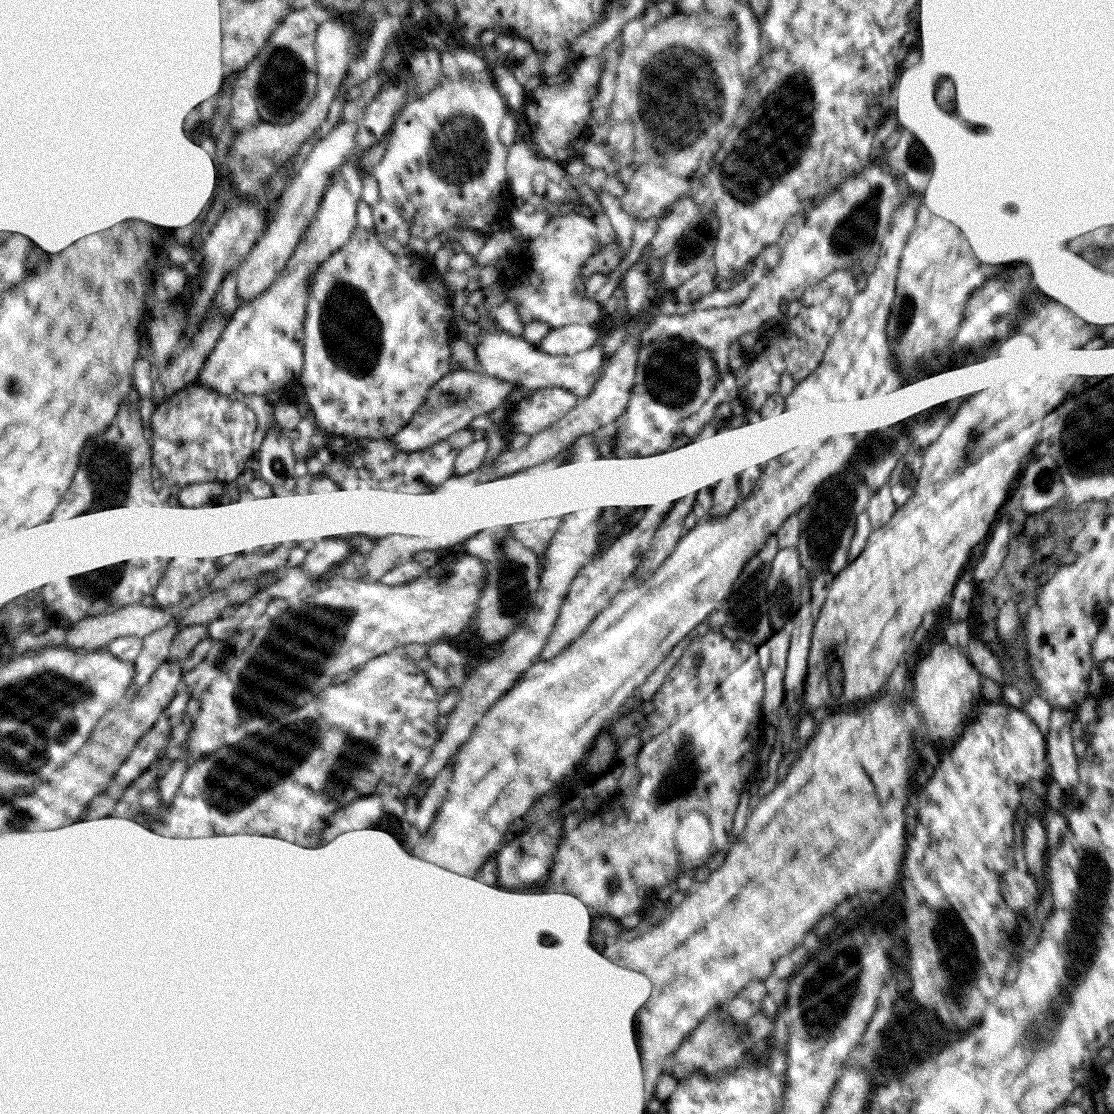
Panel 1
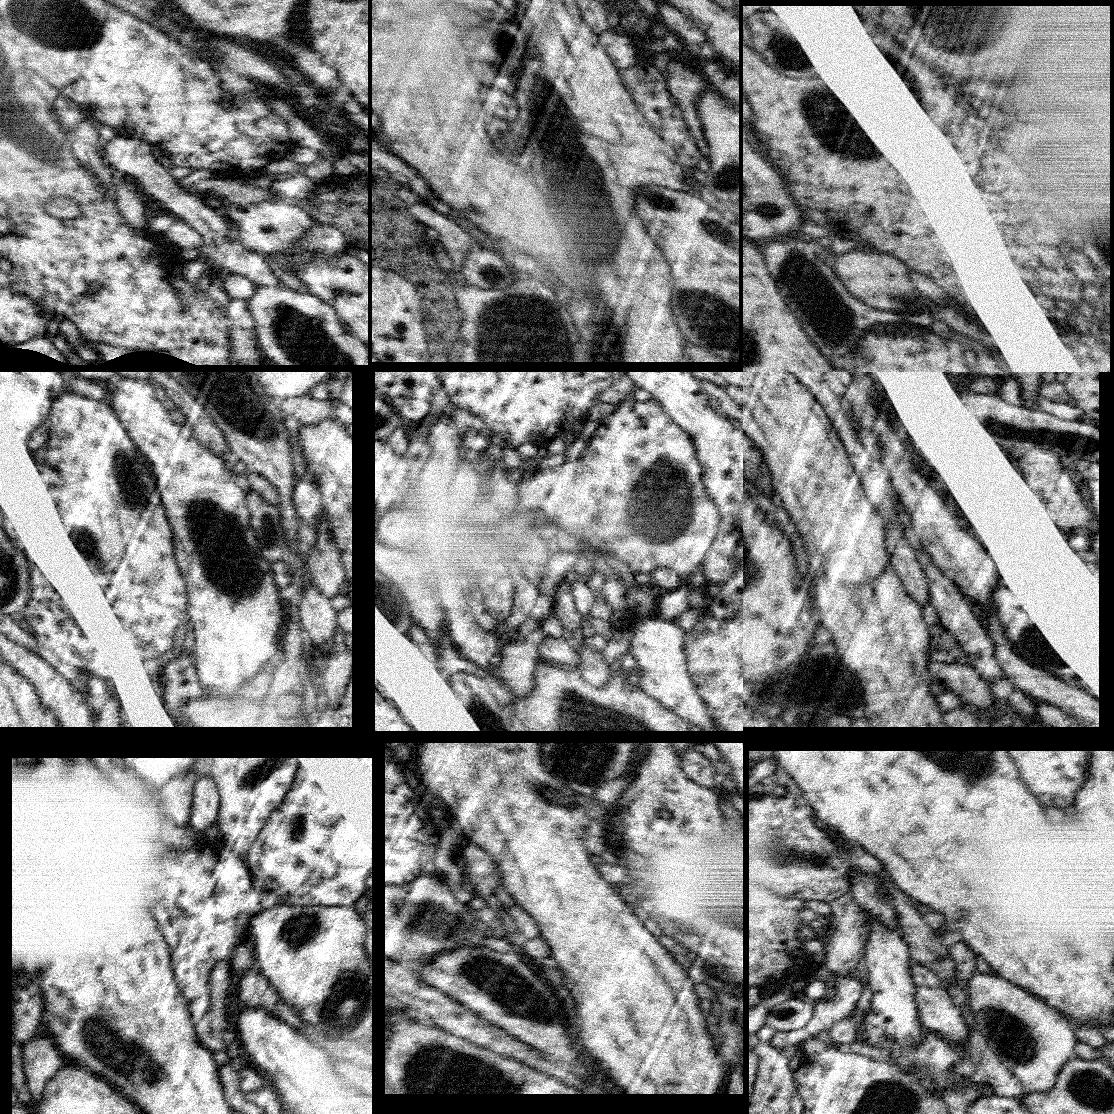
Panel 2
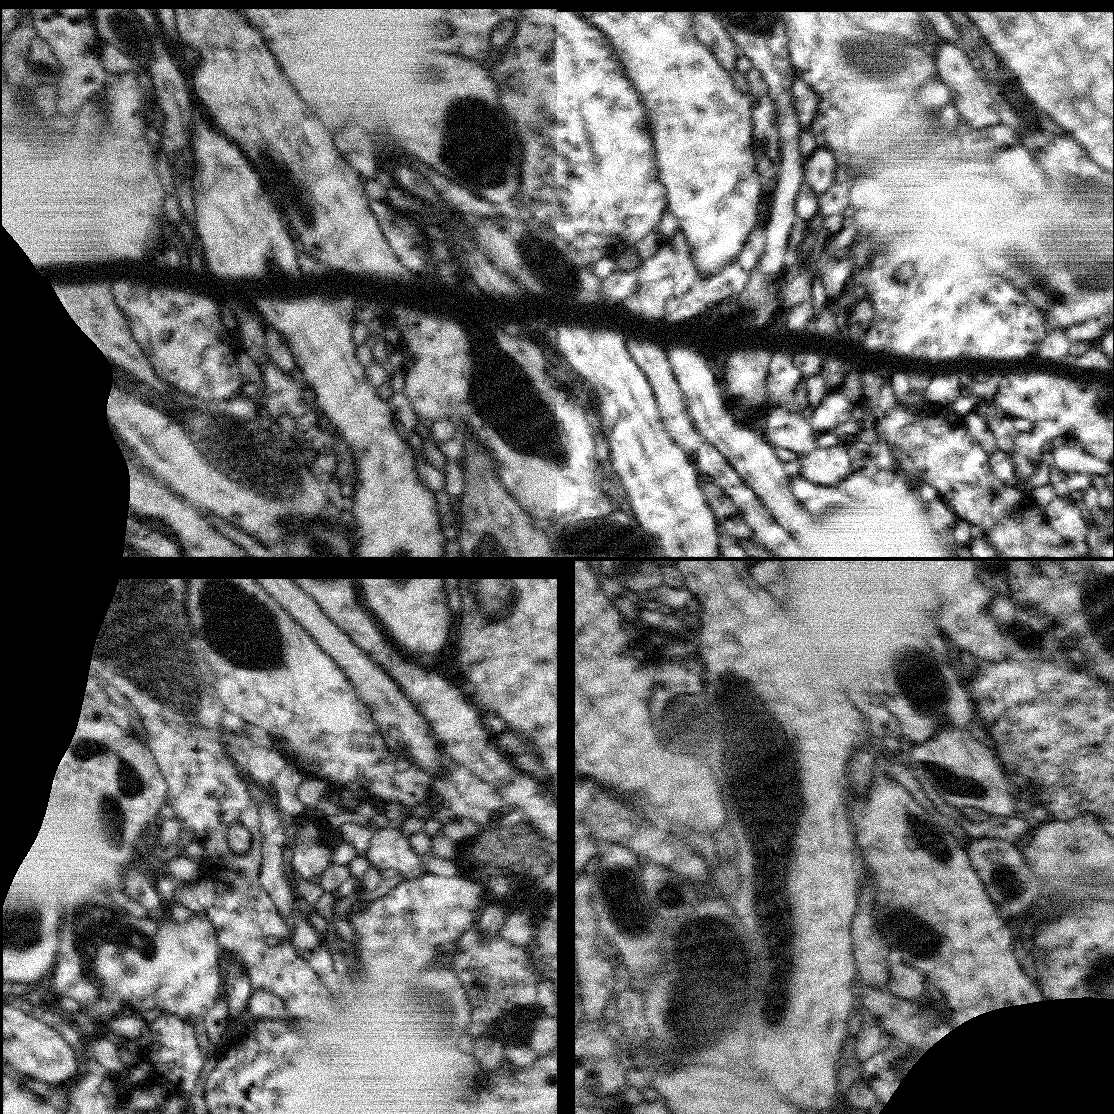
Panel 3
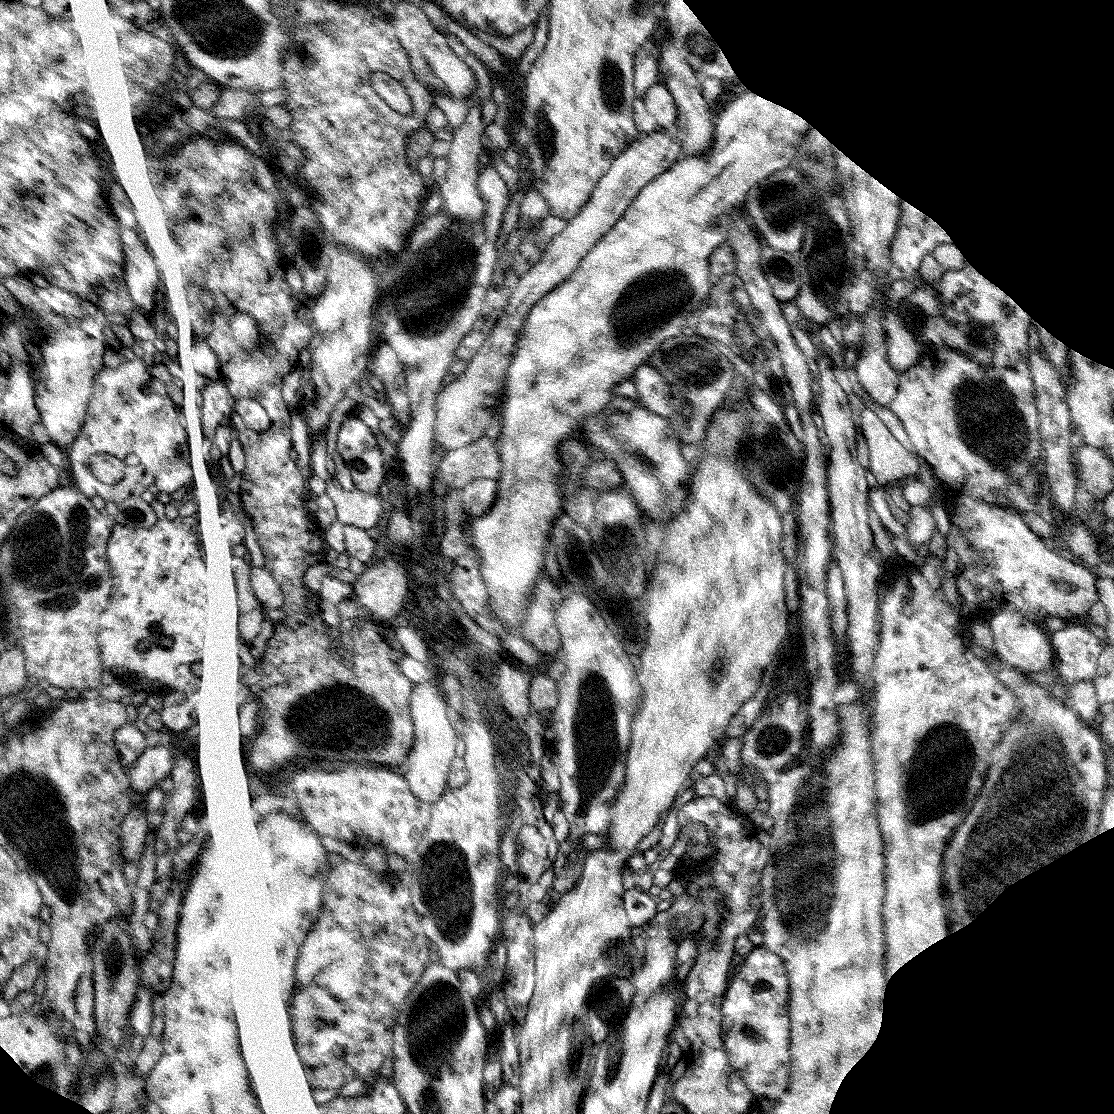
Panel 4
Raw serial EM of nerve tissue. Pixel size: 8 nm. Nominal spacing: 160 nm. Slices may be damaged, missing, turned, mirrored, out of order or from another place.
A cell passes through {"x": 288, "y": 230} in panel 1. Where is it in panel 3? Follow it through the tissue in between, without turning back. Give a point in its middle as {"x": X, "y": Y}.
{"x": 1017, "y": 165}

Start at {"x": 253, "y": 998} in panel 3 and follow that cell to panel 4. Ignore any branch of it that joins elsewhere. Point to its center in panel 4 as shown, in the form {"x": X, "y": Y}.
{"x": 1095, "y": 469}

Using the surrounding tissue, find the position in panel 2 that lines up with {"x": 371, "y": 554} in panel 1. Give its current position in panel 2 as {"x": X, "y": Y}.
{"x": 303, "y": 689}

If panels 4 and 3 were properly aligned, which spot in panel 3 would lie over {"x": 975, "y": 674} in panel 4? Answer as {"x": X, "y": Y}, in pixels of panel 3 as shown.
{"x": 263, "y": 705}

